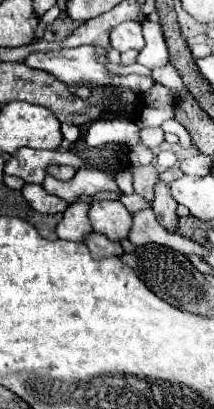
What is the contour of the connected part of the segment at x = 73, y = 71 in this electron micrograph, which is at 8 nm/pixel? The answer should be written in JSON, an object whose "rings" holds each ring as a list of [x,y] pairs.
{"rings":[[[78,46],[78,48],[70,48],[70,50],[60,50],[60,52],[46,52],[46,54],[32,54],[24,60],[26,66],[30,68],[38,68],[44,72],[54,74],[58,80],[66,82],[68,86],[72,84],[90,84],[90,86],[122,86],[122,88],[130,88],[134,92],[146,92],[152,88],[152,80],[148,76],[138,76],[138,74],[128,74],[128,76],[120,76],[120,74],[112,74],[106,70],[106,66],[96,58],[96,52],[92,50],[92,46]]]}

